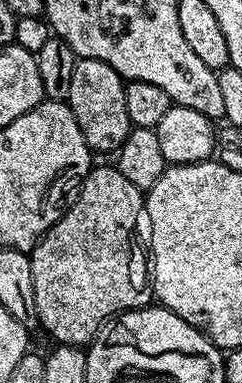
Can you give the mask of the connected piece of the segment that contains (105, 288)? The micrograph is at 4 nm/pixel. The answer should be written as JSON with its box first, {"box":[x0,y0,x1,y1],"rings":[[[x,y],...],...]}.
{"box":[30,165,152,347],"rings":[[[102,165],[91,168],[90,174],[82,178],[82,188],[79,189],[77,197],[73,203],[66,209],[65,215],[61,217],[56,224],[45,233],[34,246],[30,253],[30,262],[32,263],[32,287],[36,295],[36,311],[38,312],[38,325],[46,328],[58,345],[77,345],[79,347],[89,346],[90,342],[98,335],[99,329],[103,324],[115,317],[119,313],[127,313],[129,309],[144,309],[151,304],[152,301],[152,274],[148,268],[148,257],[140,246],[134,242],[134,228],[137,227],[138,221],[140,225],[140,214],[144,209],[144,193],[143,190],[132,187],[132,183],[128,183],[128,179],[124,179],[124,175],[120,175],[120,171],[113,165]]]}

